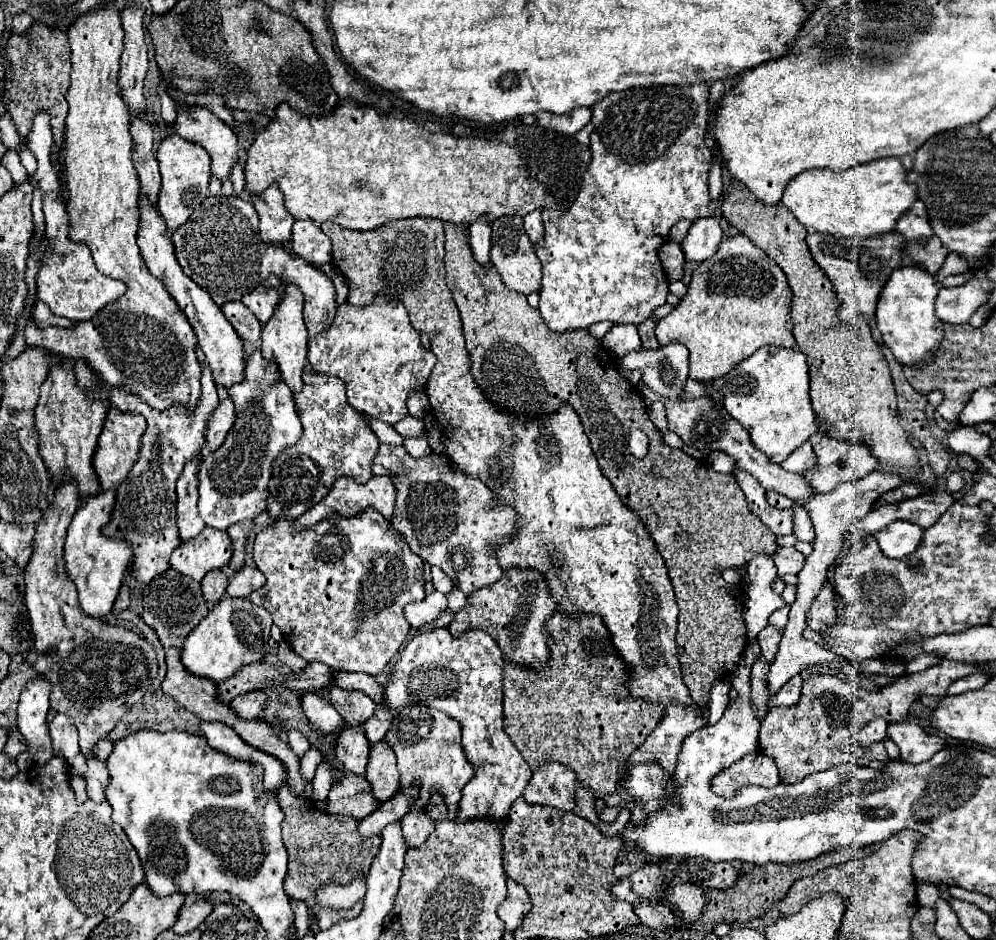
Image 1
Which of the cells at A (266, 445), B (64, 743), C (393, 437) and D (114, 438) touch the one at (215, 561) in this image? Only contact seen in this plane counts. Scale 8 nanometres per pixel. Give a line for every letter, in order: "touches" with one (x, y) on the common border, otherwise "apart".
A: touches (215, 528)
B: apart
C: apart
D: apart

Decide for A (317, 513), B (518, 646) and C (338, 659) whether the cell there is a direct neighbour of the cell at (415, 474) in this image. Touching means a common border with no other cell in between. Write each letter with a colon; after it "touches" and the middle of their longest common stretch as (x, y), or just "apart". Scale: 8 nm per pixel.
A: touches (395, 489)
B: touches (487, 585)
C: touches (406, 542)

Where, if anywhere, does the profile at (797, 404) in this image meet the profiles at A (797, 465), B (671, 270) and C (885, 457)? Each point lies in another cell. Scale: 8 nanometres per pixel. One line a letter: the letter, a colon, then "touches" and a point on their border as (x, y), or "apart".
A: touches (795, 449)
B: apart
C: touches (809, 388)

